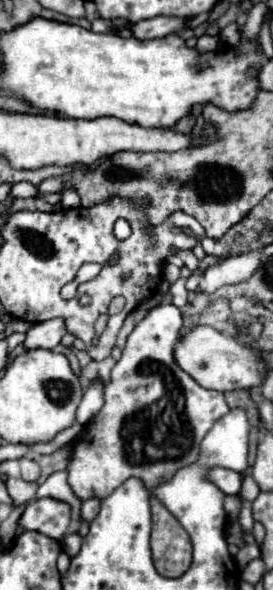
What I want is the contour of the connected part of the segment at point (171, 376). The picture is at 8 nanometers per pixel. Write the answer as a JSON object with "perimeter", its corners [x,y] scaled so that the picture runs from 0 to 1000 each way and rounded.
{"perimeter":[[[601,515],[557,522],[520,546],[498,549],[469,569],[447,607],[410,624],[403,647],[381,658],[381,688],[322,715],[315,736],[330,756],[271,756],[256,790],[249,790],[249,820],[293,847],[330,841],[388,844],[469,810],[513,810],[542,827],[615,814],[652,793],[703,786],[725,776],[725,759],[755,732],[791,712],[806,712],[842,692],[813,664],[740,658],[696,634],[681,634],[637,610],[637,586],[659,576],[667,536],[637,515]]]}

